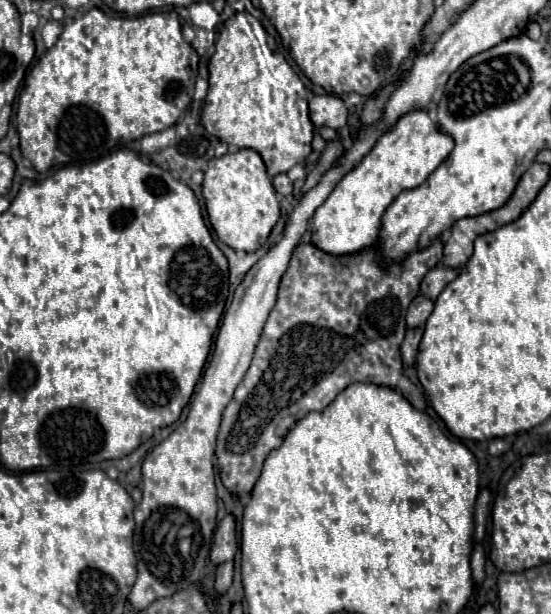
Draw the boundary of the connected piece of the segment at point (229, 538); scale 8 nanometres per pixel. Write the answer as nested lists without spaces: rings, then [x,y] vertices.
[[[225,515],[221,523],[215,529],[213,537],[213,549],[211,549],[211,561],[215,565],[223,561],[231,561],[237,551],[237,533],[235,533],[235,517]]]

